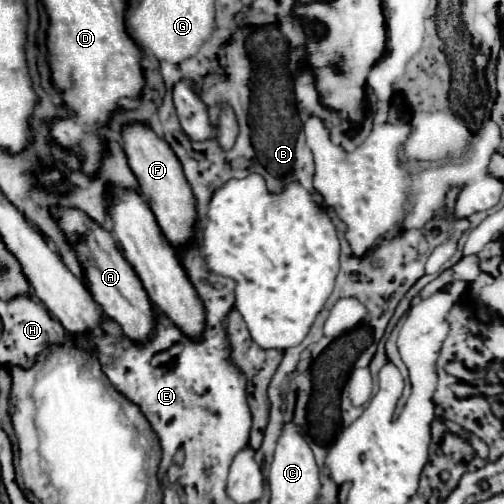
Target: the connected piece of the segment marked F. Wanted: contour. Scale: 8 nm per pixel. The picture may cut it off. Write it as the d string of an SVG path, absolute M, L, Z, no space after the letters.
M127 124L121 136L125 142L125 154L127 154L129 166L133 174L137 176L141 196L147 198L149 208L155 212L155 218L157 218L157 224L161 226L163 236L169 240L173 248L181 248L183 244L189 244L195 238L197 200L191 192L191 186L187 184L187 178L183 174L183 168L175 152L171 152L169 144L157 138L155 132L143 124Z

